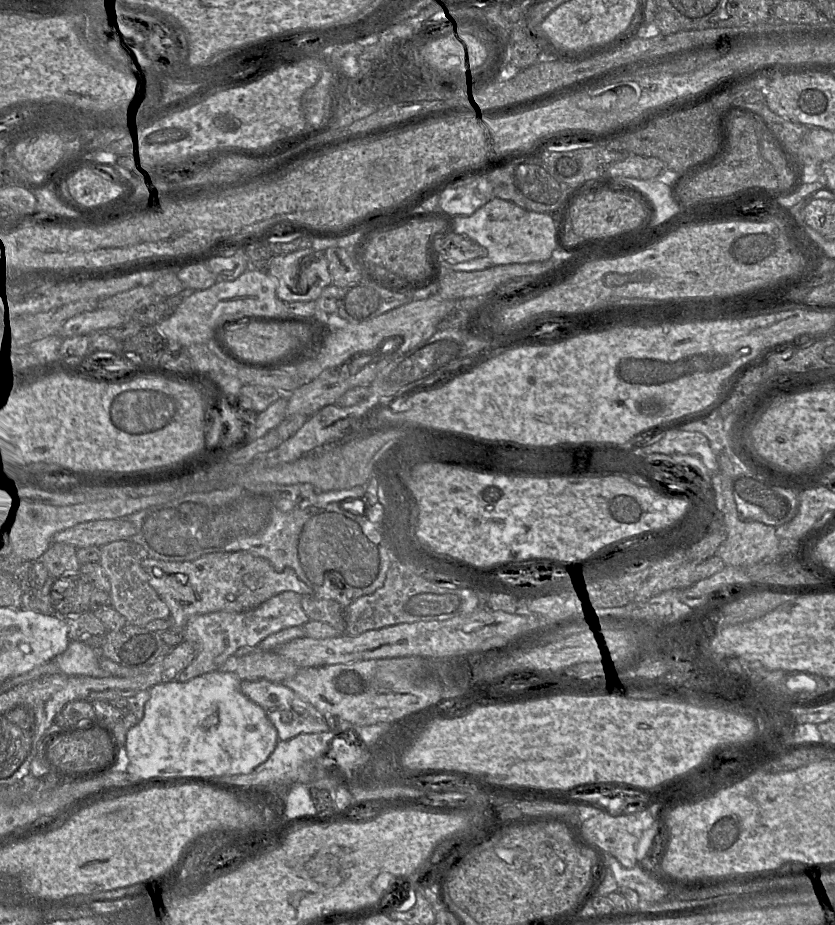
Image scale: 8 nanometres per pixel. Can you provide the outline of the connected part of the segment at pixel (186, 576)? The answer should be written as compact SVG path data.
M244 551L212 553L185 562L148 557L142 561L142 567L150 577L150 585L168 605L175 627L184 627L189 619L198 614L250 610L285 591L312 596L311 588L290 567L277 572L267 559Z

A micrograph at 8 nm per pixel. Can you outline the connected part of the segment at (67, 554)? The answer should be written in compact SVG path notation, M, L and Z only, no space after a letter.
M52 543L40 559L49 575L55 578L79 574L82 566L77 548L66 543Z

